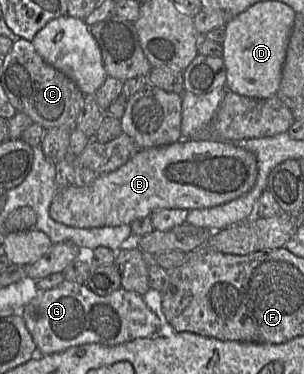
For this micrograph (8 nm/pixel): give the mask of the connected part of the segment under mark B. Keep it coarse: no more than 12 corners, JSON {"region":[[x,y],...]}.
{"region":[[230,142],[139,150],[89,186],[61,188],[54,221],[130,225],[226,204],[257,159]]}

